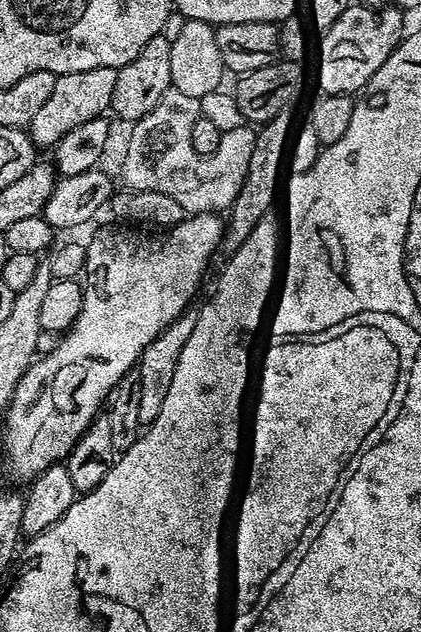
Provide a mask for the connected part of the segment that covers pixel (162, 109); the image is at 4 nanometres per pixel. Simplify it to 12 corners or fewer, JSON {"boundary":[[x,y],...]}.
{"boundary":[[158,103],[129,128],[131,191],[186,213],[225,212],[255,132],[224,131],[211,155]]}

